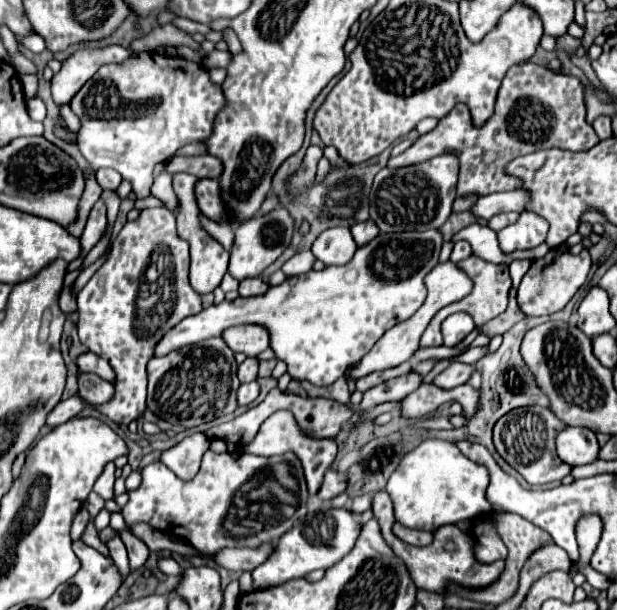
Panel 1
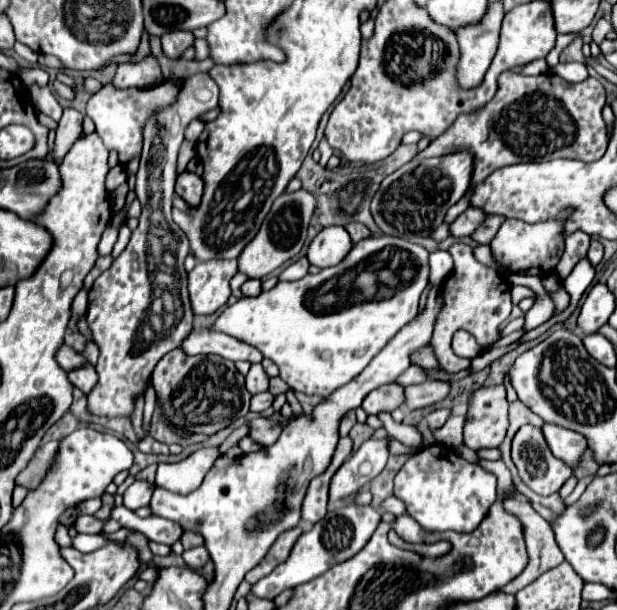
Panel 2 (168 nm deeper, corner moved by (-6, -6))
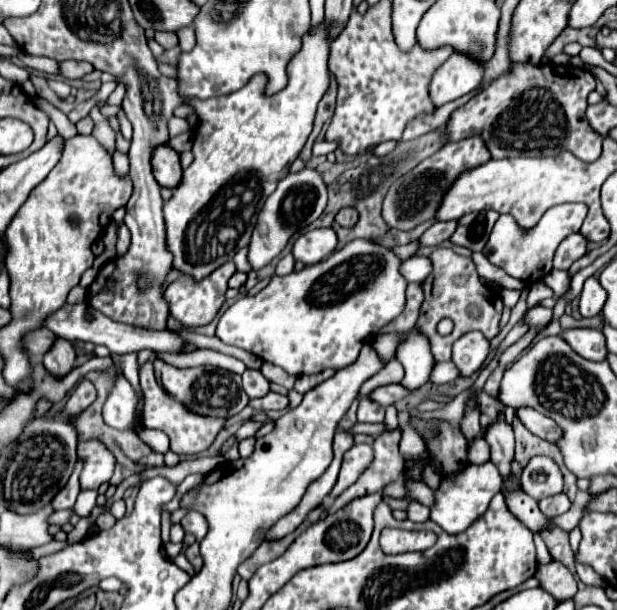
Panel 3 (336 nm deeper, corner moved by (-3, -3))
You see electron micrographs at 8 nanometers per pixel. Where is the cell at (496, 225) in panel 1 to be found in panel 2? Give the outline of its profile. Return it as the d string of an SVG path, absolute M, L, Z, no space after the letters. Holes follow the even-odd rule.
M489 214L487 220L473 232L473 238L479 242L479 244L491 244L493 236L497 234L497 230L501 228L501 224L505 222L503 216L497 216L497 214Z

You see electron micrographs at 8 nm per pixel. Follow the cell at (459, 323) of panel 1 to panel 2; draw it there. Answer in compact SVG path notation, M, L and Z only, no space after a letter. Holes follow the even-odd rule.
M457 330L453 334L453 352L463 358L475 358L481 352L481 346L477 344L473 334L469 334L465 330Z

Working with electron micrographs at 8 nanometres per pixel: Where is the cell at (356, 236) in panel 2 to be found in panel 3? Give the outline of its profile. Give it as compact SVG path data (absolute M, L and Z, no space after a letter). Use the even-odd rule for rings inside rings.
M340 209L336 215L336 223L340 223L342 227L352 227L358 221L358 211L354 209Z

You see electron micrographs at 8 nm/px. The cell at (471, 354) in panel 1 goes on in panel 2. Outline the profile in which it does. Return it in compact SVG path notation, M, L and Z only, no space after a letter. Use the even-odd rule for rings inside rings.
M409 366L409 368L397 378L397 382L403 384L403 386L419 384L419 382L425 382L425 380L429 380L429 374L427 374L427 370L423 370L421 366Z

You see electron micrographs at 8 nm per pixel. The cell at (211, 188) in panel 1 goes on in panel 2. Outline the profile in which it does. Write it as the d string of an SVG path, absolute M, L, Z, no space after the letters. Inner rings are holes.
M183 172L181 176L177 176L175 192L177 192L191 208L197 208L197 204L201 204L203 190L205 190L205 182L201 180L201 176L191 174L191 172Z

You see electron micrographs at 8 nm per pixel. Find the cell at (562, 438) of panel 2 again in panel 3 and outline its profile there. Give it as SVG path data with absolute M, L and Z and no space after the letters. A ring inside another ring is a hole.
M518 407L514 409L516 411L516 417L522 421L522 425L526 425L526 429L534 435L538 435L540 439L546 439L546 441L556 441L562 431L558 429L558 425L554 425L554 421L550 421L550 417L538 413L536 409L530 409L530 407Z

